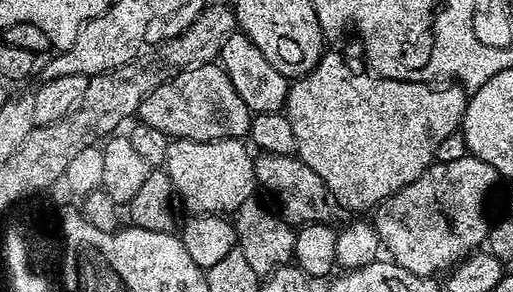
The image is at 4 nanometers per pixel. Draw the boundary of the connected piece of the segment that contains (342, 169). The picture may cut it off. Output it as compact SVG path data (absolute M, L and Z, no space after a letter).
M327 50L308 74L291 82L284 108L295 134L297 158L305 161L308 169L328 185L332 197L343 209L358 211L354 213L369 212L430 168L440 141L461 128L468 98L467 92L457 85L401 83L365 74L353 71L344 56Z

